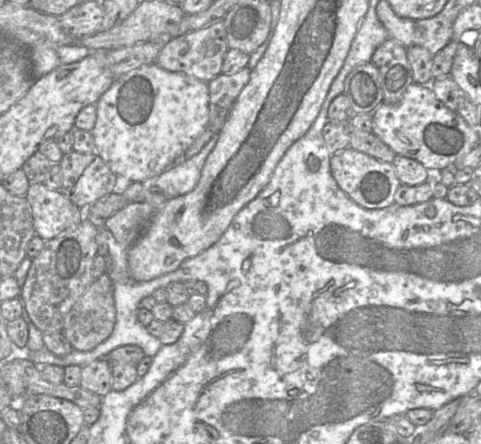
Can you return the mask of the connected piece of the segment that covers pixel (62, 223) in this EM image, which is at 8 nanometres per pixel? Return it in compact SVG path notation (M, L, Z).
M31 183L25 196L32 209L35 232L45 241L73 229L85 217L85 209L80 209L62 192L51 190L43 183Z

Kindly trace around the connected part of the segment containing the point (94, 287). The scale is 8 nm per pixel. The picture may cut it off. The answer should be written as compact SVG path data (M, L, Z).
M107 273L97 278L65 316L61 333L77 351L91 351L112 333L116 321L113 283Z

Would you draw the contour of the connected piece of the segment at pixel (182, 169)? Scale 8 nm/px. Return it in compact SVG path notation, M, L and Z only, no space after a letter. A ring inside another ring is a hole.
M214 135L197 154L160 174L150 183L162 189L169 198L190 193L197 186L206 159L214 149L218 138L218 135Z

